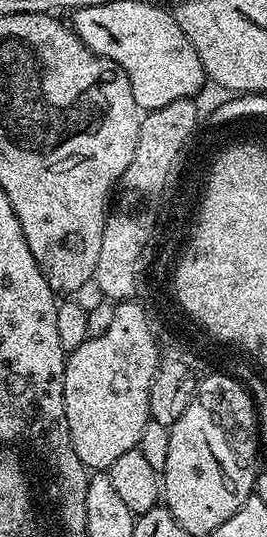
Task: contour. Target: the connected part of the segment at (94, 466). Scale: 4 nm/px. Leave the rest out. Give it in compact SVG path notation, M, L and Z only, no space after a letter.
M121 301L115 306L115 317L107 333L89 337L79 349L68 352L63 377L63 405L67 409L67 425L71 433L71 445L87 469L97 473L108 472L111 465L123 453L137 446L143 433L143 425L149 423L149 394L151 377L155 377L159 346L150 312L138 301Z

